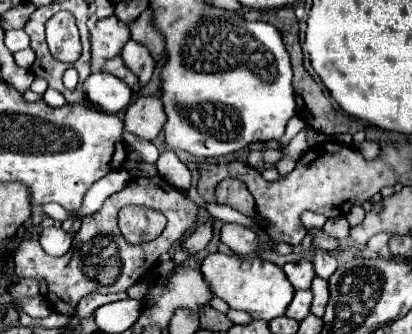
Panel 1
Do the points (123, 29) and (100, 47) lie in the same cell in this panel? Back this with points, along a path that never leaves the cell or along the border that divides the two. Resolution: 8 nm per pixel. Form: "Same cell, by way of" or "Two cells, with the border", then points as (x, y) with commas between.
Same cell, by way of (110, 39), (97, 42)

